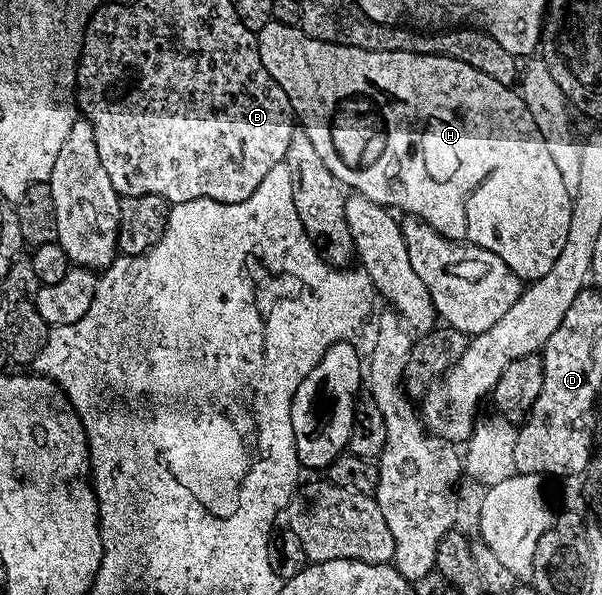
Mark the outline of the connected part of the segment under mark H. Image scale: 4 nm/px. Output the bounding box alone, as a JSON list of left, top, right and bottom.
[257,20,572,280]

